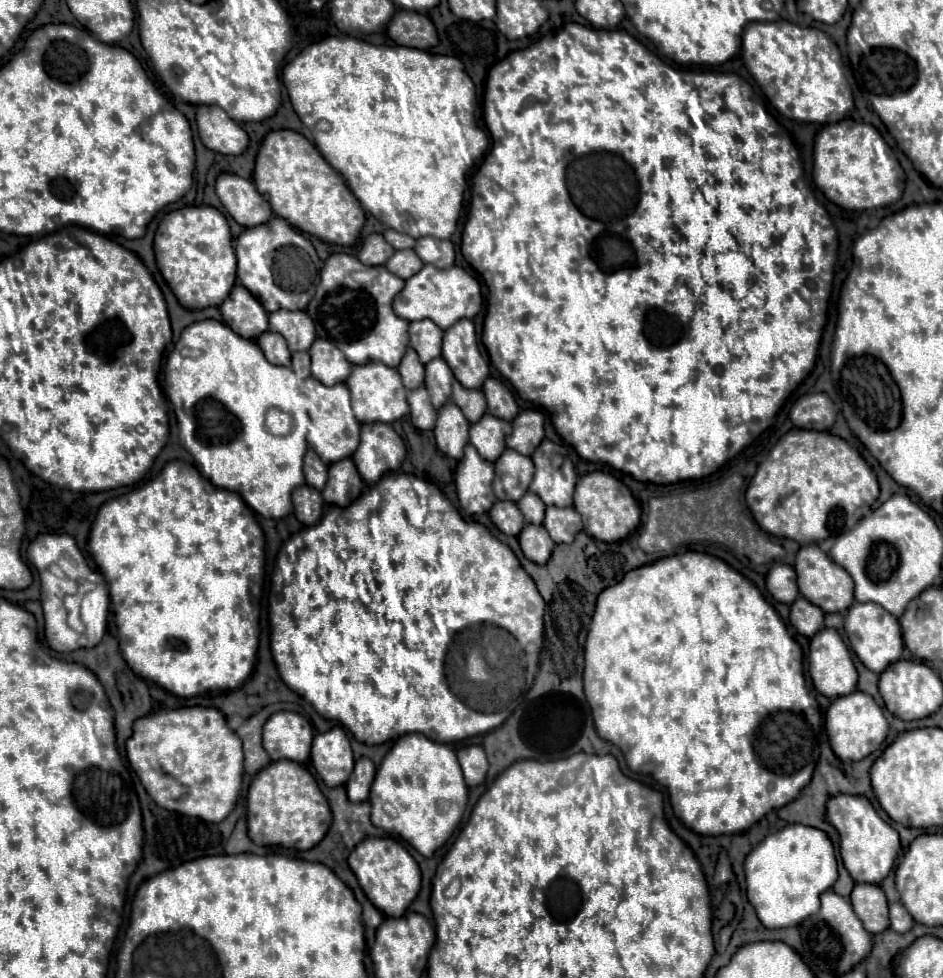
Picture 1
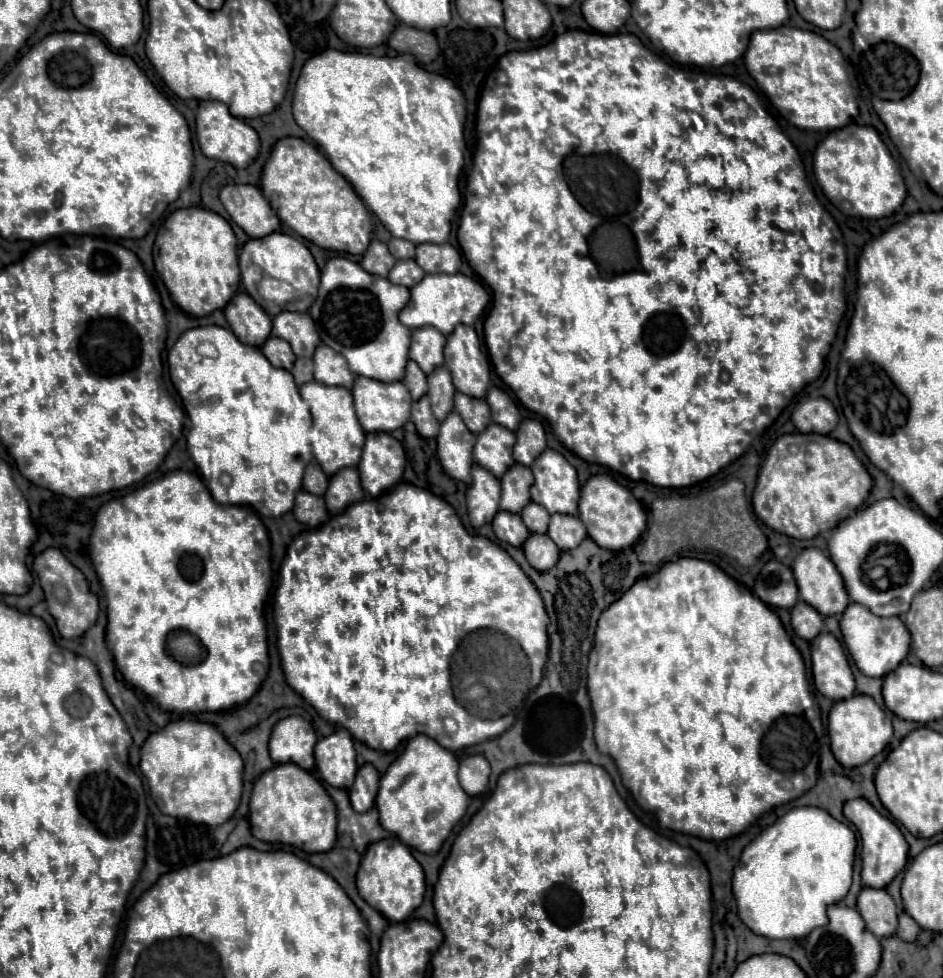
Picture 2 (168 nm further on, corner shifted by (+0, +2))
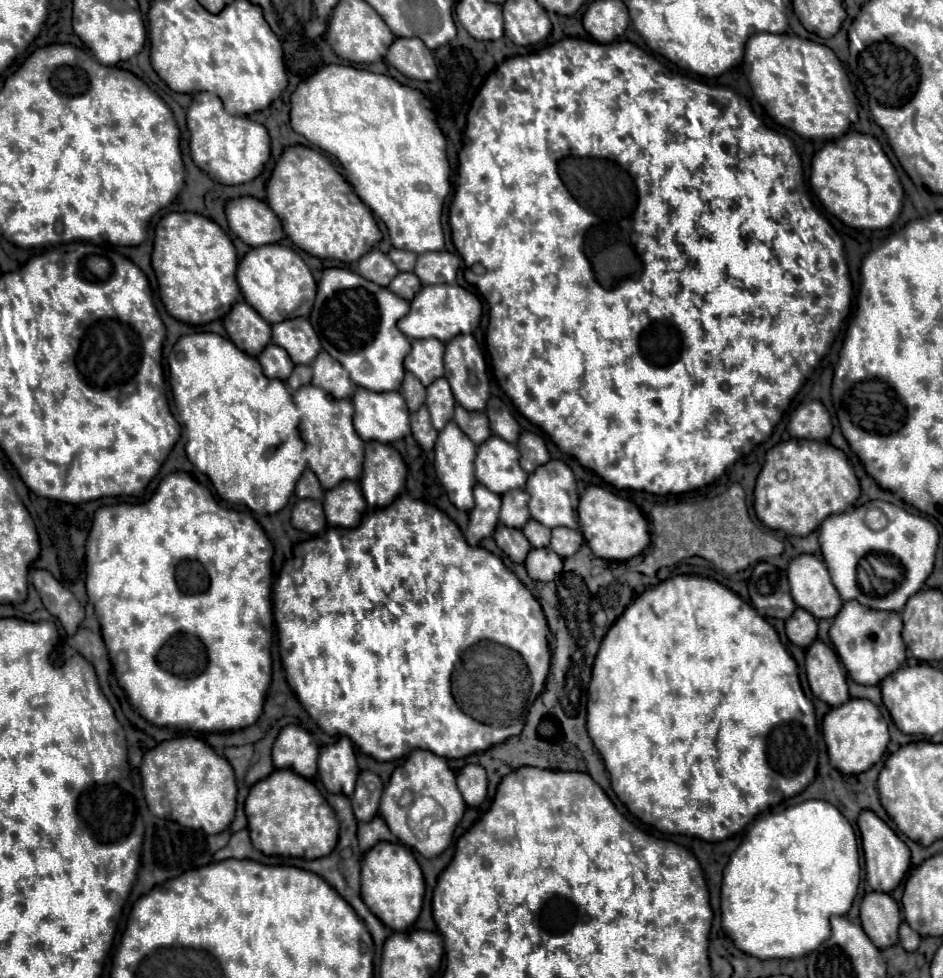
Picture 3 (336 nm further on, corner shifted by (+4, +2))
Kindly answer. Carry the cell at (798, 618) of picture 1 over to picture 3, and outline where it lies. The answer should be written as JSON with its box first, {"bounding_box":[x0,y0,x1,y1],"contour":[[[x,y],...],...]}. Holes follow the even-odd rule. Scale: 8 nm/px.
{"bounding_box":[786,609,818,647],"contour":[[[796,609],[786,621],[786,635],[798,647],[808,647],[818,635],[818,623],[806,609]]]}

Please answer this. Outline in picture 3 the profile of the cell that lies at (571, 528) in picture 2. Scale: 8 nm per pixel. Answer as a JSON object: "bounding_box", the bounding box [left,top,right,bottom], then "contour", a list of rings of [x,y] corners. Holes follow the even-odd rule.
{"bounding_box":[550,527,584,557],"contour":[[[556,527],[552,529],[552,539],[550,539],[550,547],[562,557],[572,557],[578,547],[584,543],[584,537],[578,529],[568,529],[568,527]]]}

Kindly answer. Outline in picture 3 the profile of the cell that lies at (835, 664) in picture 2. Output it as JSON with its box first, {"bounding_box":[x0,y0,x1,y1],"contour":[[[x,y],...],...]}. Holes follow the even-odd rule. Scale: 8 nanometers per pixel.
{"bounding_box":[806,639,850,707],"contour":[[[820,639],[806,649],[806,675],[812,693],[830,707],[842,705],[850,699],[844,667],[834,649]]]}

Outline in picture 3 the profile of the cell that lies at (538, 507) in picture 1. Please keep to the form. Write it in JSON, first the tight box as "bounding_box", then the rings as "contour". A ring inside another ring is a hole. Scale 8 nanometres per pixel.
{"bounding_box":[522,519,550,547],"contour":[[[530,519],[528,525],[524,525],[522,533],[528,537],[532,547],[548,547],[548,543],[550,543],[550,529],[540,525],[538,521]]]}

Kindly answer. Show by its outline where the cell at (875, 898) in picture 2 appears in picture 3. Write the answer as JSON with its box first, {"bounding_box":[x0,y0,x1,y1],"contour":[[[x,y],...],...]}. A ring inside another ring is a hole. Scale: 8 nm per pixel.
{"bounding_box":[860,893,902,949],"contour":[[[866,893],[860,903],[860,921],[876,947],[886,949],[898,943],[898,925],[902,917],[896,901],[888,893]]]}

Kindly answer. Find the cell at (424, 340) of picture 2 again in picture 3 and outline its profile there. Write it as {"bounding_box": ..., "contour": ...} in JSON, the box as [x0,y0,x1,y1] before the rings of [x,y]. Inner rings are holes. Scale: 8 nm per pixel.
{"bounding_box":[404,339,444,387],"contour":[[[432,339],[410,341],[410,345],[412,349],[404,359],[404,367],[428,387],[434,379],[444,375],[444,345]]]}

